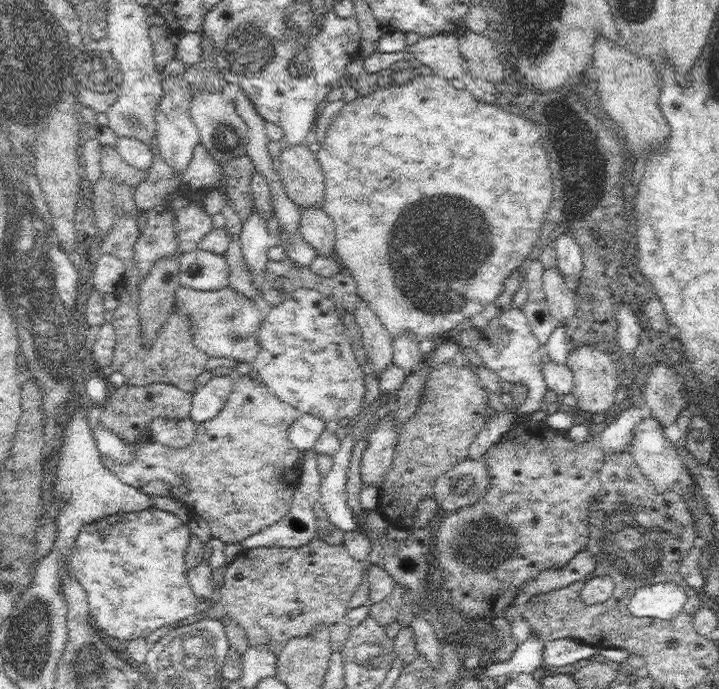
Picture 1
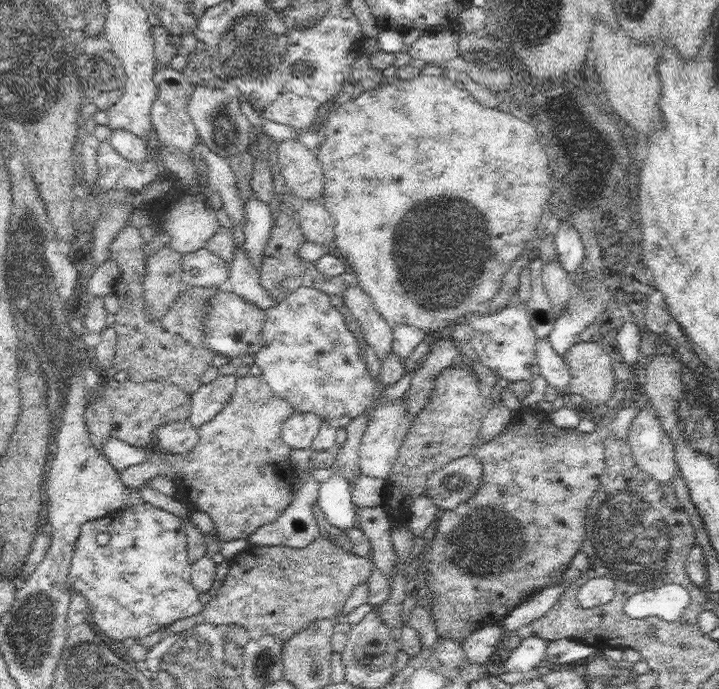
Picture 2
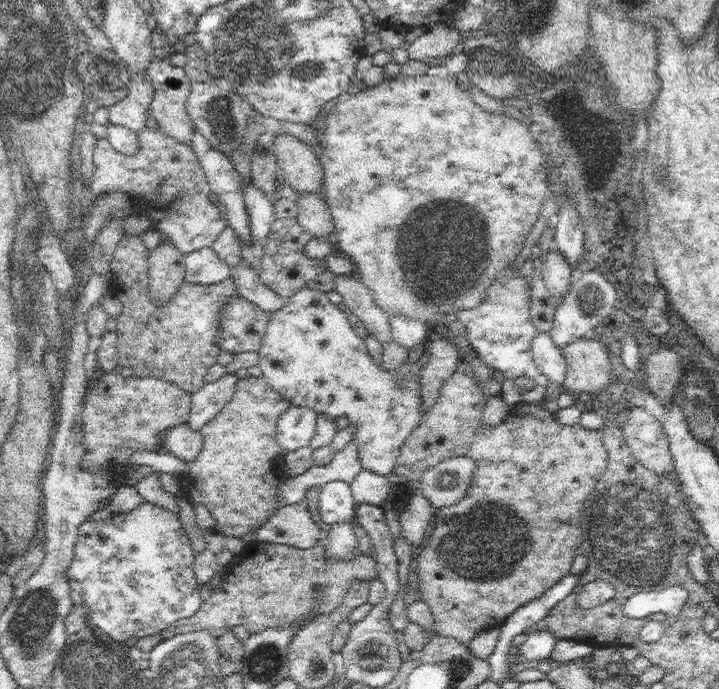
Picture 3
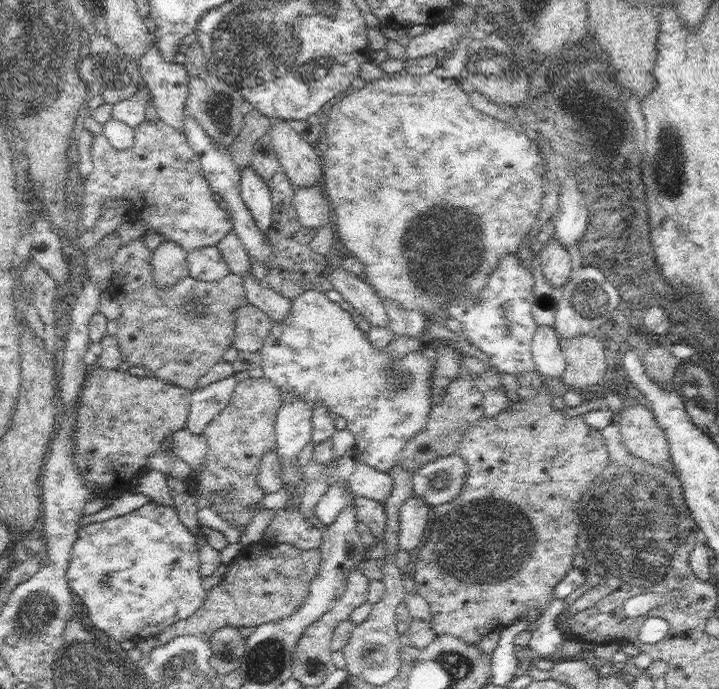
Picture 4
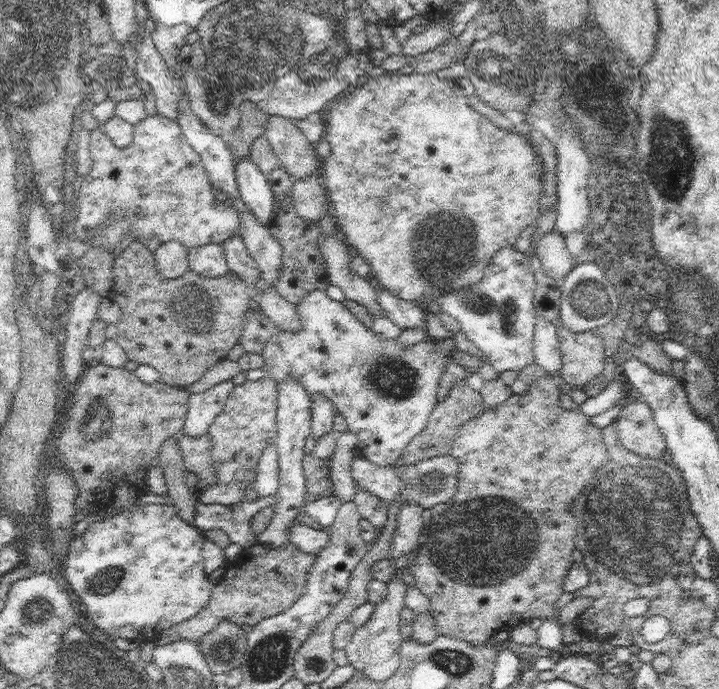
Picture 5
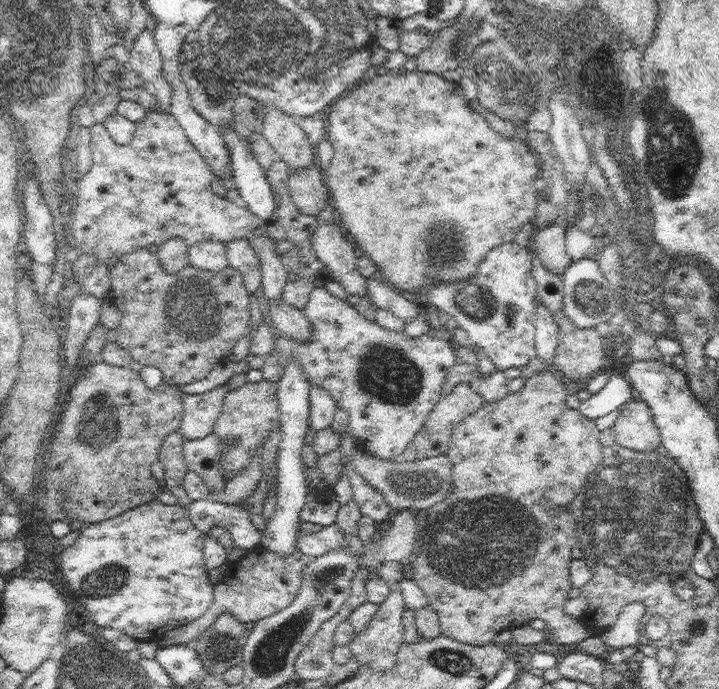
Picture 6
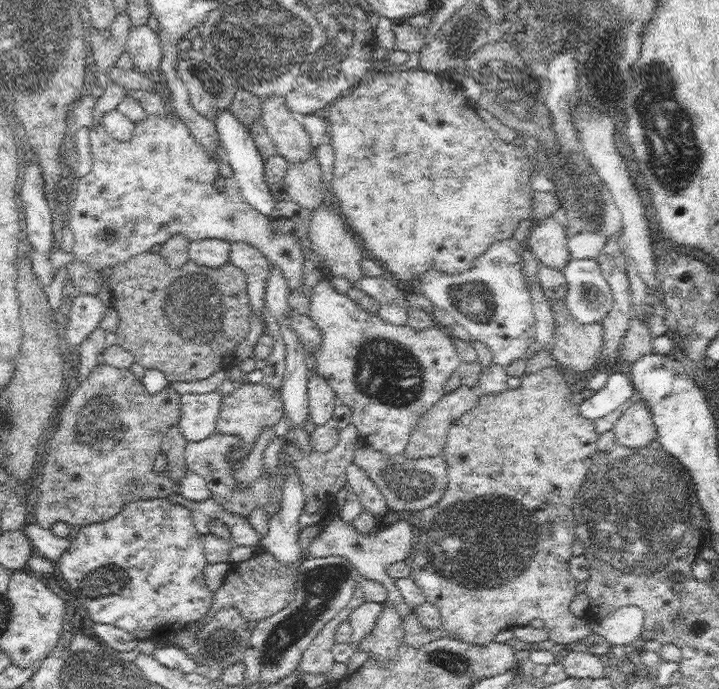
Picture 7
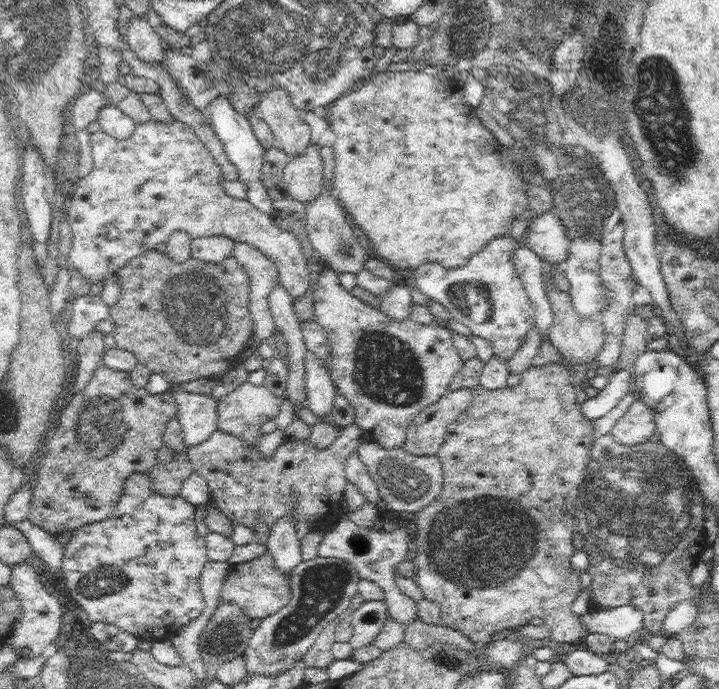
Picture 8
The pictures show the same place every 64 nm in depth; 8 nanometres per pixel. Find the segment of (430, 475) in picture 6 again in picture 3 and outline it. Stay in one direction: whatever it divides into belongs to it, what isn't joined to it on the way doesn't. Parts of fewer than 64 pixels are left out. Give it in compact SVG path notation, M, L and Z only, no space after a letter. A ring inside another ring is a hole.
M468 456L450 457L422 474L418 490L437 509L452 506L468 492L476 463ZM362 468L362 471L356 475L356 479L350 484L350 488L356 506L361 502L382 506L390 491L390 483L386 476Z

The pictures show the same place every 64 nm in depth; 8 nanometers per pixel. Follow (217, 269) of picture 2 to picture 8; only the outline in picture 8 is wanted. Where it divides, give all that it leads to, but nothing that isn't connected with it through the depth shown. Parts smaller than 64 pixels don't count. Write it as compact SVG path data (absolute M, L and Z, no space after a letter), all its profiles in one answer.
M202 236L191 240L191 256L204 262L221 264L233 254L236 242L227 236Z

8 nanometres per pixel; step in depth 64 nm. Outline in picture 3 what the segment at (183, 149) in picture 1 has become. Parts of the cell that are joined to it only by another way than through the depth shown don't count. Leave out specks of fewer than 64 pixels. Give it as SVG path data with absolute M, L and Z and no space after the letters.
M155 57L147 68L147 81L153 86L153 101L149 106L149 112L158 123L158 126L176 141L190 147L194 134L193 120L185 110L187 98L191 93L191 79L186 77L184 67L171 65L168 60Z

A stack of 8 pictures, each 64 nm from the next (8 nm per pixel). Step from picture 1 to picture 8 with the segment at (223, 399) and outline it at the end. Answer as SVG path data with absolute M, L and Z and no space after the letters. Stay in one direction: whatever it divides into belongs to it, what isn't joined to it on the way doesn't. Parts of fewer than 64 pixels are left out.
M172 387L171 395L178 404L178 419L182 425L187 446L199 445L219 428L217 401L211 395L202 395Z

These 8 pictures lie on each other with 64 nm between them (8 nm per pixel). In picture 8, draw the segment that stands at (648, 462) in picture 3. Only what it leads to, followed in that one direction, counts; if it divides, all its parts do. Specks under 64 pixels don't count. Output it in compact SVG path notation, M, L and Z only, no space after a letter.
M637 398L628 411L611 428L611 435L617 443L626 445L647 442L657 430L654 412L643 400Z

